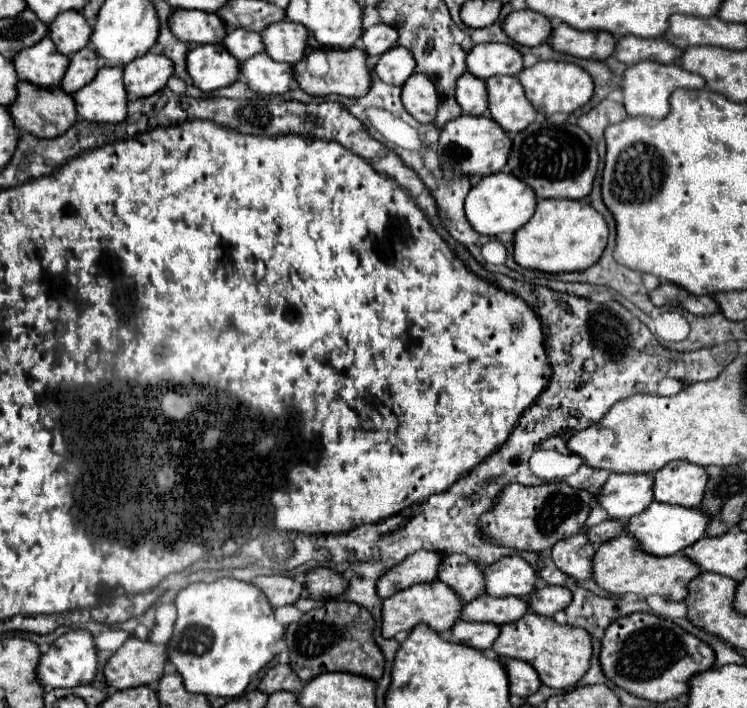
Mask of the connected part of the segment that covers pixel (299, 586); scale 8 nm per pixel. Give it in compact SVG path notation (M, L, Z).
M259 576L253 580L253 584L265 592L265 596L269 598L273 608L279 608L285 604L295 604L305 592L303 582L299 582L291 576Z

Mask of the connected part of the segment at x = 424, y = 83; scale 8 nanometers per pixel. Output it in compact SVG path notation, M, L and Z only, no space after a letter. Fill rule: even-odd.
M411 74L401 90L401 102L407 112L423 124L433 122L439 106L435 84L425 74Z

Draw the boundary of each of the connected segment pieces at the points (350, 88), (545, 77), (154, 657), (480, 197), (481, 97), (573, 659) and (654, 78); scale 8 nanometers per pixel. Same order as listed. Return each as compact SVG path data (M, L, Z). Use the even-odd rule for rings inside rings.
M307 48L305 56L293 66L295 68L295 82L299 84L301 90L305 90L307 94L311 96L329 96L329 94L339 94L339 96L349 96L349 98L359 98L359 96L365 96L367 90L369 90L369 70L367 70L367 56L363 50L359 48L347 48L347 50L327 50L327 60L329 60L329 72L321 78L317 76L311 76L307 72L307 54L311 52L313 48Z
M553 60L537 62L535 66L521 70L517 78L523 84L527 100L543 116L553 116L557 112L571 114L577 108L581 108L583 104L587 104L593 94L591 76L583 68L579 68L577 64L569 64L569 62L553 62Z
M129 636L105 666L109 686L117 690L155 686L167 664L167 646Z
M499 172L481 178L481 182L471 188L465 200L465 214L475 232L485 236L497 236L501 232L515 232L517 228L521 228L533 216L535 204L537 198L525 182L507 172Z
M465 72L457 80L455 88L455 98L463 110L463 114L469 116L483 116L487 112L487 90L485 90L485 80L471 76Z
M527 612L521 620L501 626L501 634L497 642L493 644L493 650L497 656L529 662L537 670L545 686L565 690L575 686L589 670L591 656L593 656L593 642L591 642L591 636L583 632L583 628L557 624L553 618Z
M639 62L625 70L621 90L623 90L623 106L629 116L649 116L649 118L665 118L669 112L669 96L677 88L703 88L705 82L701 76L685 72L677 64L655 64L655 62Z

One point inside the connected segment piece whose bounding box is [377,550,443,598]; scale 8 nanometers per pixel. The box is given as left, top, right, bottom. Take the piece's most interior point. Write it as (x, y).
(423, 566)

